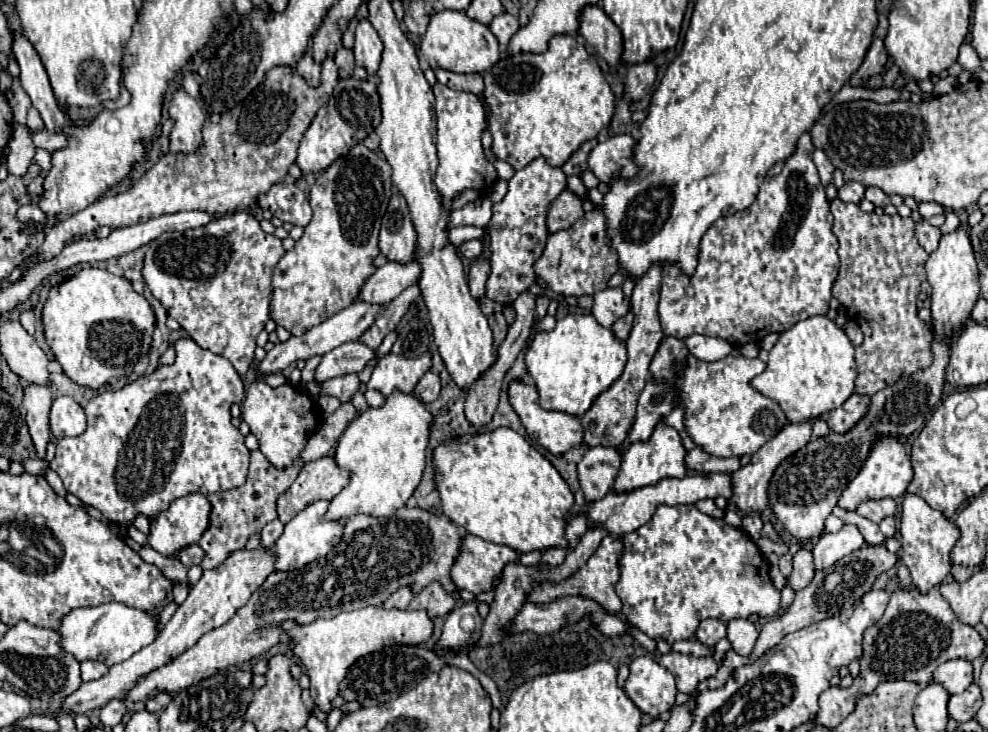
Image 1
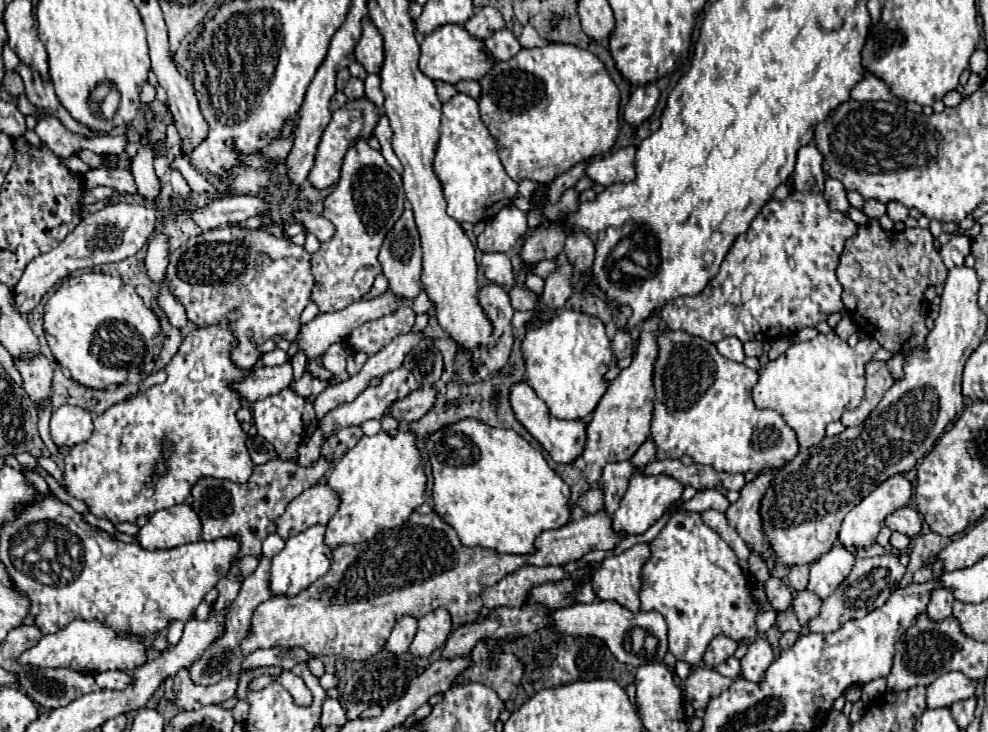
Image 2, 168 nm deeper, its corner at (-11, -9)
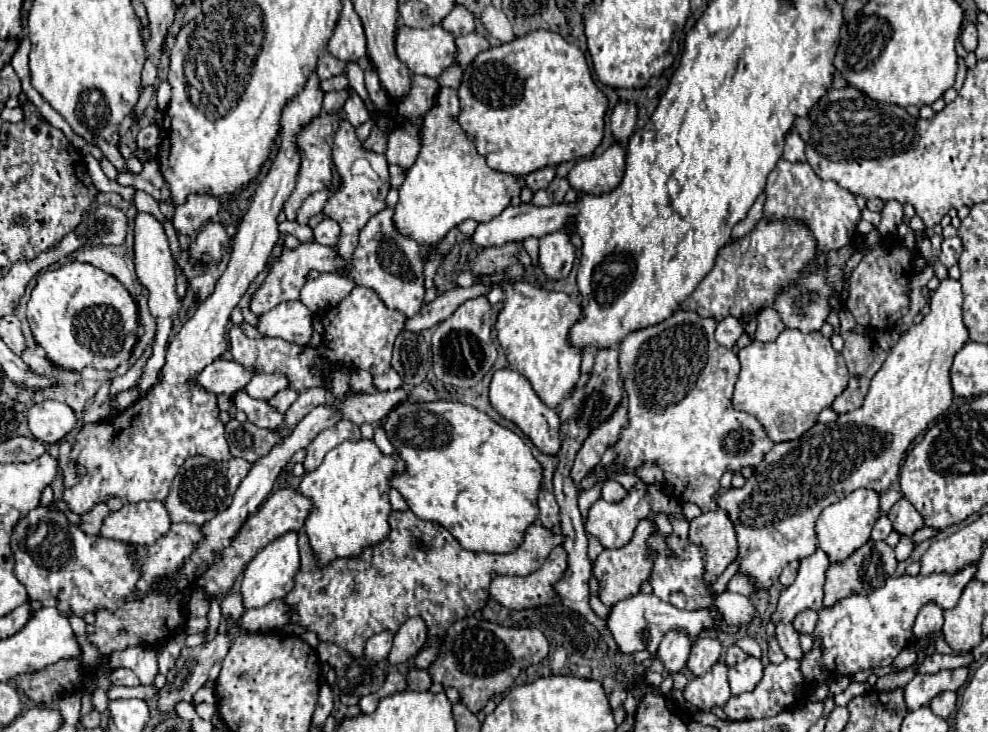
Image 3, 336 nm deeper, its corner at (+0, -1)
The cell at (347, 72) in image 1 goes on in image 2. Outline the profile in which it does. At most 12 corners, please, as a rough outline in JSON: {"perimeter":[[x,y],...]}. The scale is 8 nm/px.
{"perimeter":[[351,77],[343,93],[347,99],[359,99],[363,95],[363,81]]}

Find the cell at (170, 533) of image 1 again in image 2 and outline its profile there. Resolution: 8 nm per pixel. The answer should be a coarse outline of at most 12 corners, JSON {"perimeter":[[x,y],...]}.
{"perimeter":[[189,505],[149,517],[137,533],[143,549],[171,549],[201,539]]}

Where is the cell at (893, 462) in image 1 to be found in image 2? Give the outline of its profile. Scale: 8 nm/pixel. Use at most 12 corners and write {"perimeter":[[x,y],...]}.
{"perimeter":[[895,473],[845,515],[843,547],[871,547],[913,487]]}

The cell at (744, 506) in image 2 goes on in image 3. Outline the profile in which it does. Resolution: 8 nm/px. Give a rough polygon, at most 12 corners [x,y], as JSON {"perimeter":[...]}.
{"perimeter":[[722,509],[692,519],[688,541],[704,551],[704,585],[736,559]]}

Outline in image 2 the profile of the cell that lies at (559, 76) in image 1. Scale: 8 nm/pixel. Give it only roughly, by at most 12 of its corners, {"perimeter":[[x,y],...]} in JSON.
{"perimeter":[[567,43],[481,79],[513,181],[551,183],[619,135],[619,89]]}

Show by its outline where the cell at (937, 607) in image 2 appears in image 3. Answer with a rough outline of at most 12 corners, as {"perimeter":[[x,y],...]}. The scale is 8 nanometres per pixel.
{"perimeter":[[934,603],[920,609],[914,639],[942,629],[942,611]]}

